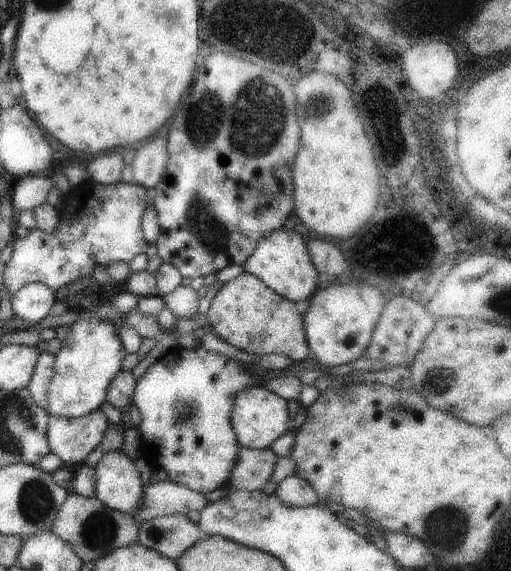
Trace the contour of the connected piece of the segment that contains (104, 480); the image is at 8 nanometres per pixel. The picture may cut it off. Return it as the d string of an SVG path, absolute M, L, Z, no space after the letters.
M110 451L104 454L95 466L95 497L106 507L131 515L140 508L145 487L139 474L139 465L122 451Z

